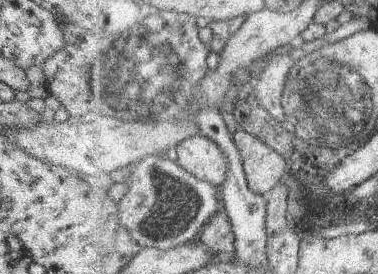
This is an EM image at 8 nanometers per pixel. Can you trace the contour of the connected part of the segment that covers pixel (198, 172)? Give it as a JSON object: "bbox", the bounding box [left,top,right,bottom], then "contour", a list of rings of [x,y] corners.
{"bbox":[176,133,227,187],"contour":[[[200,133],[180,142],[176,147],[176,162],[182,169],[222,187],[227,181],[227,153],[213,140]]]}

